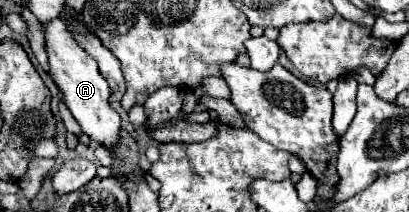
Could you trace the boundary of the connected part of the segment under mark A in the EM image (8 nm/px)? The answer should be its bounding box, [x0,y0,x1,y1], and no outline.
[46,19,120,149]

